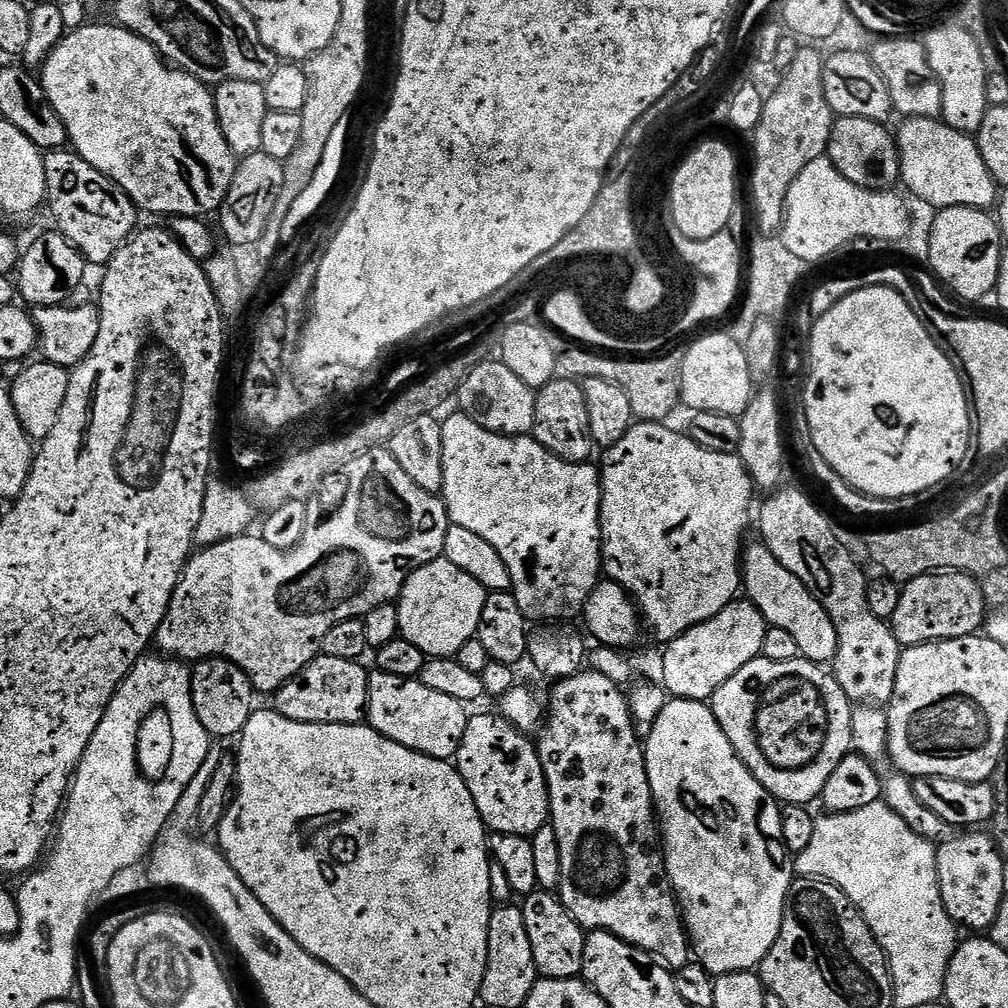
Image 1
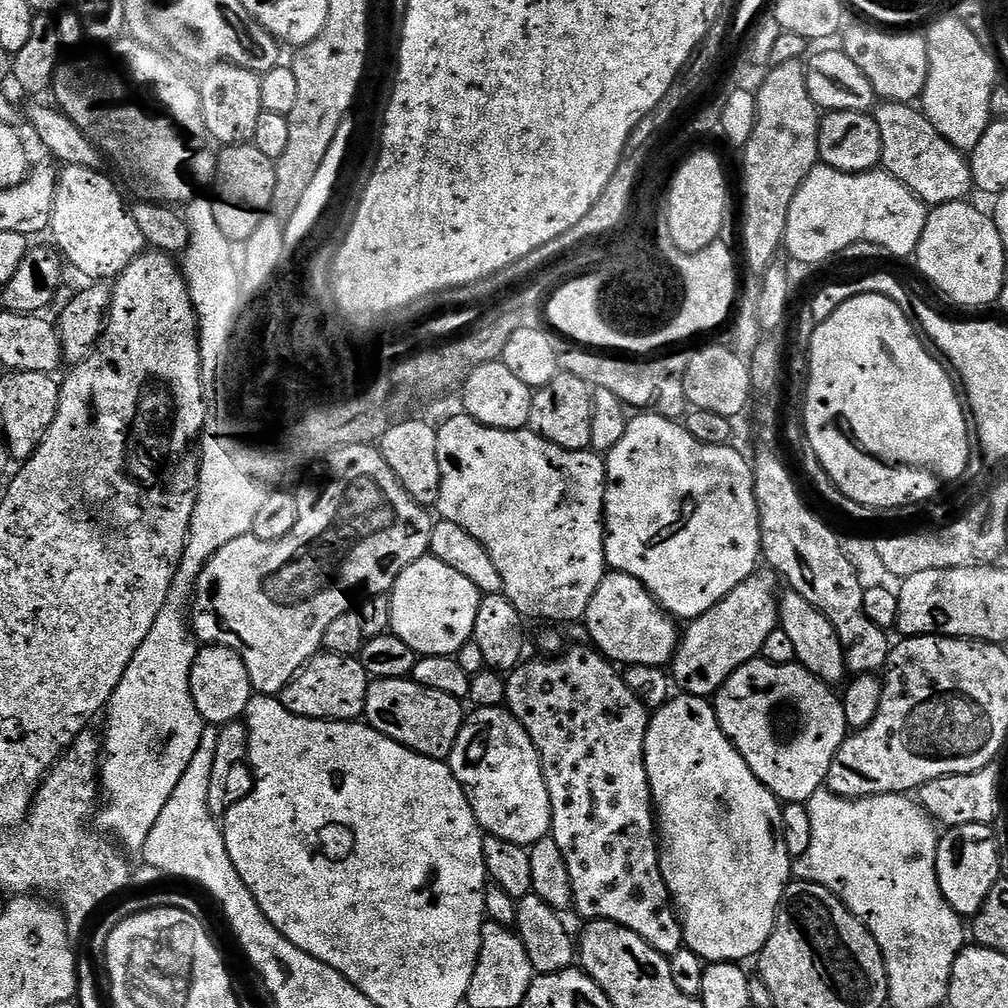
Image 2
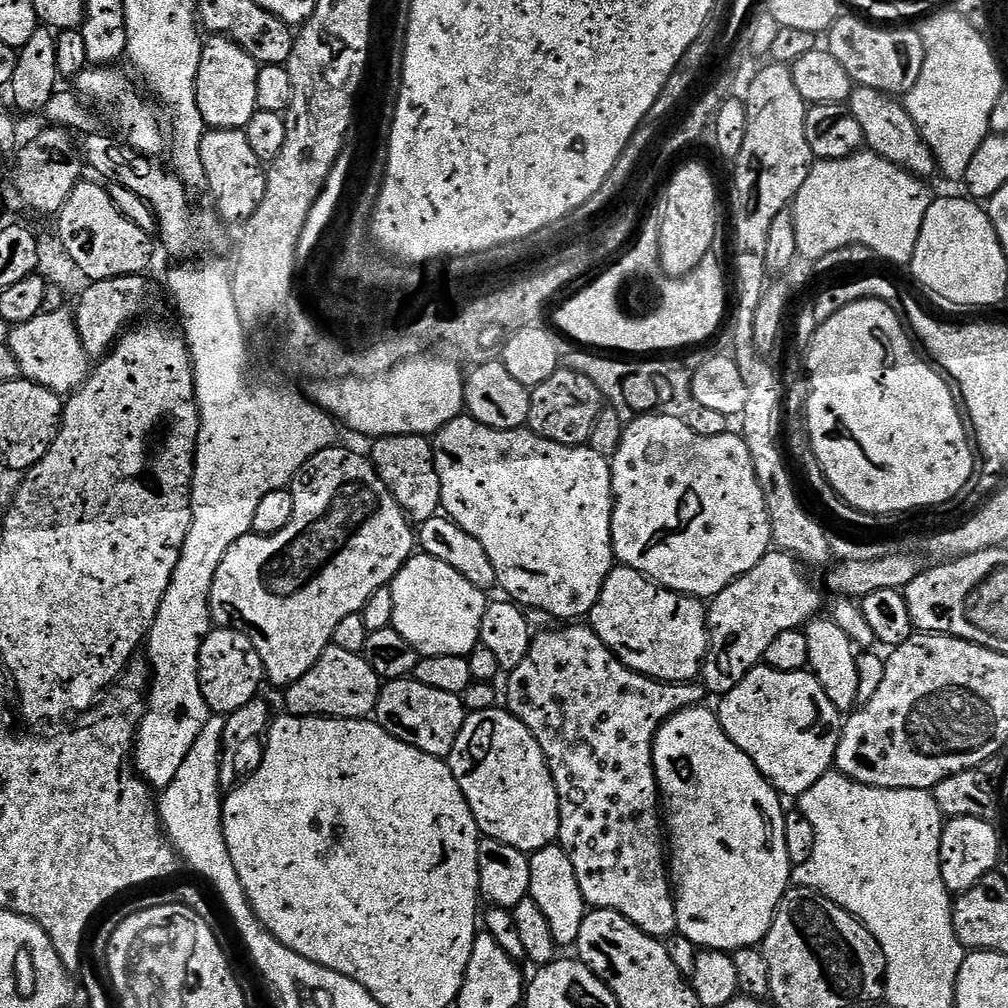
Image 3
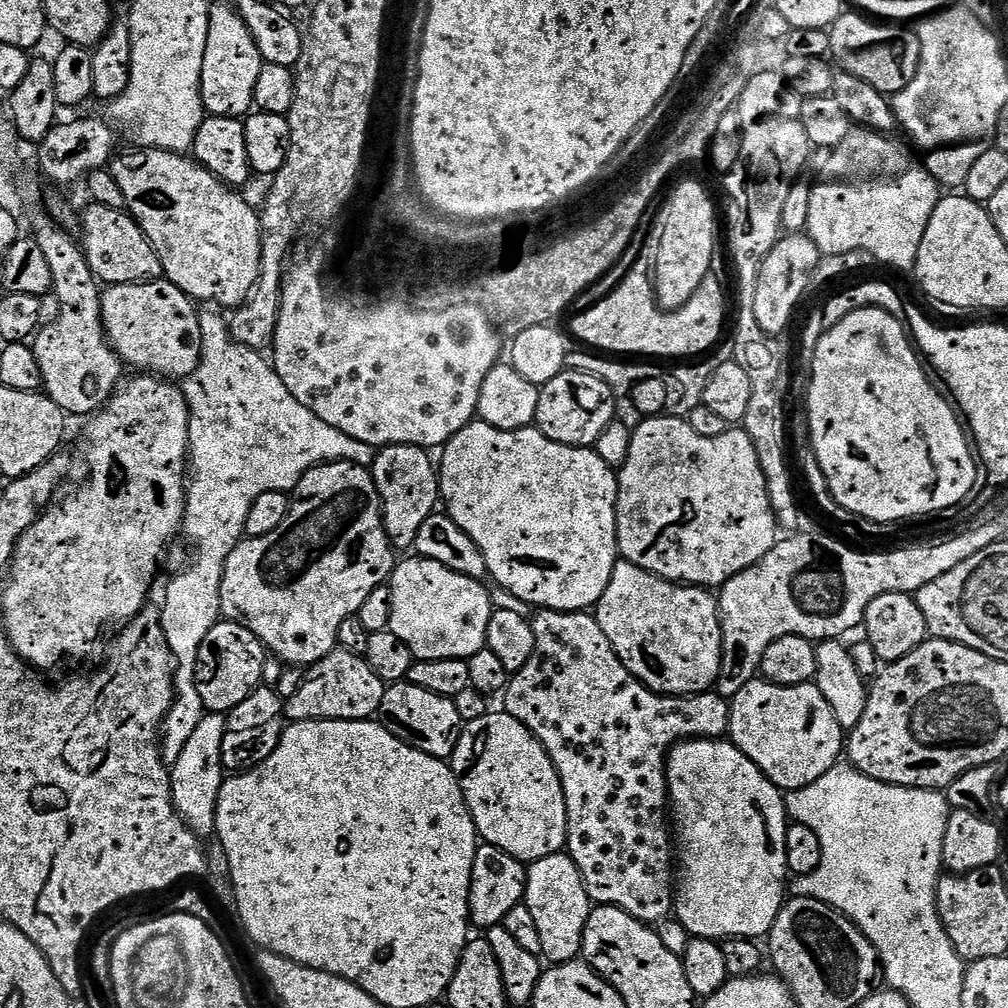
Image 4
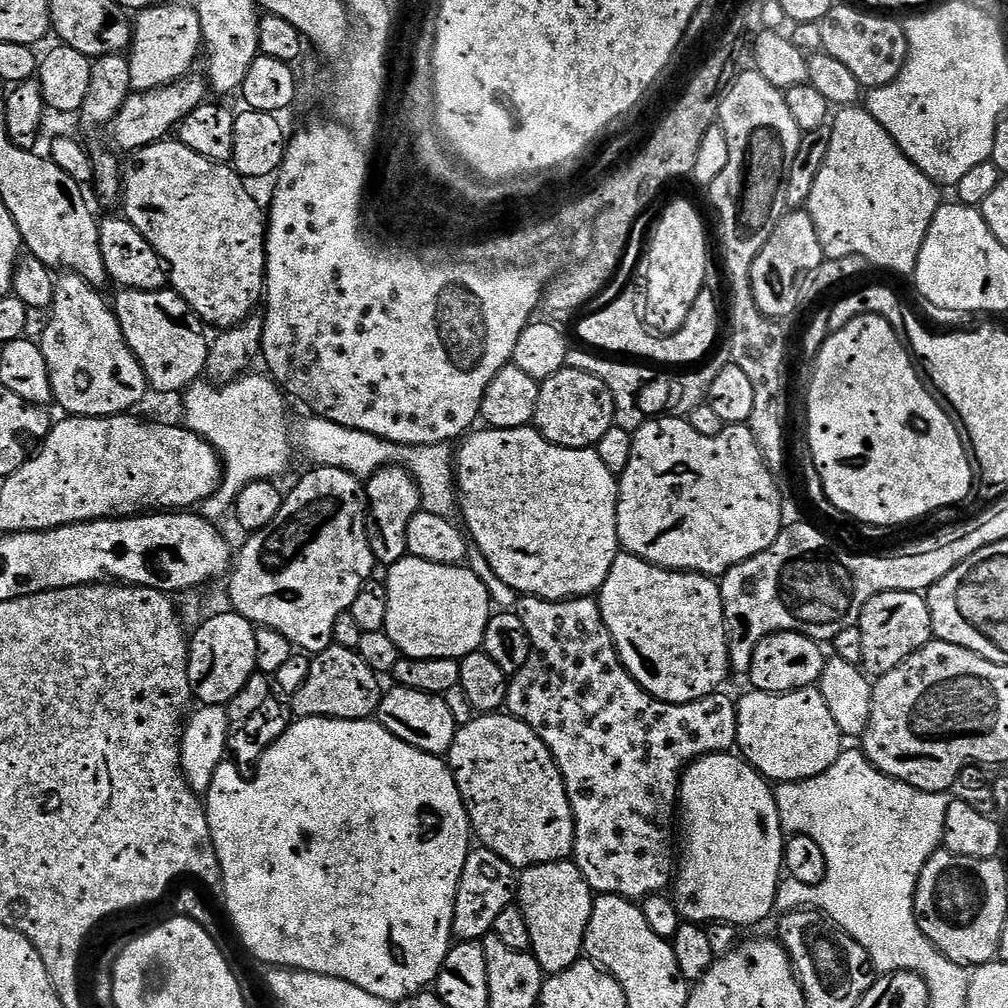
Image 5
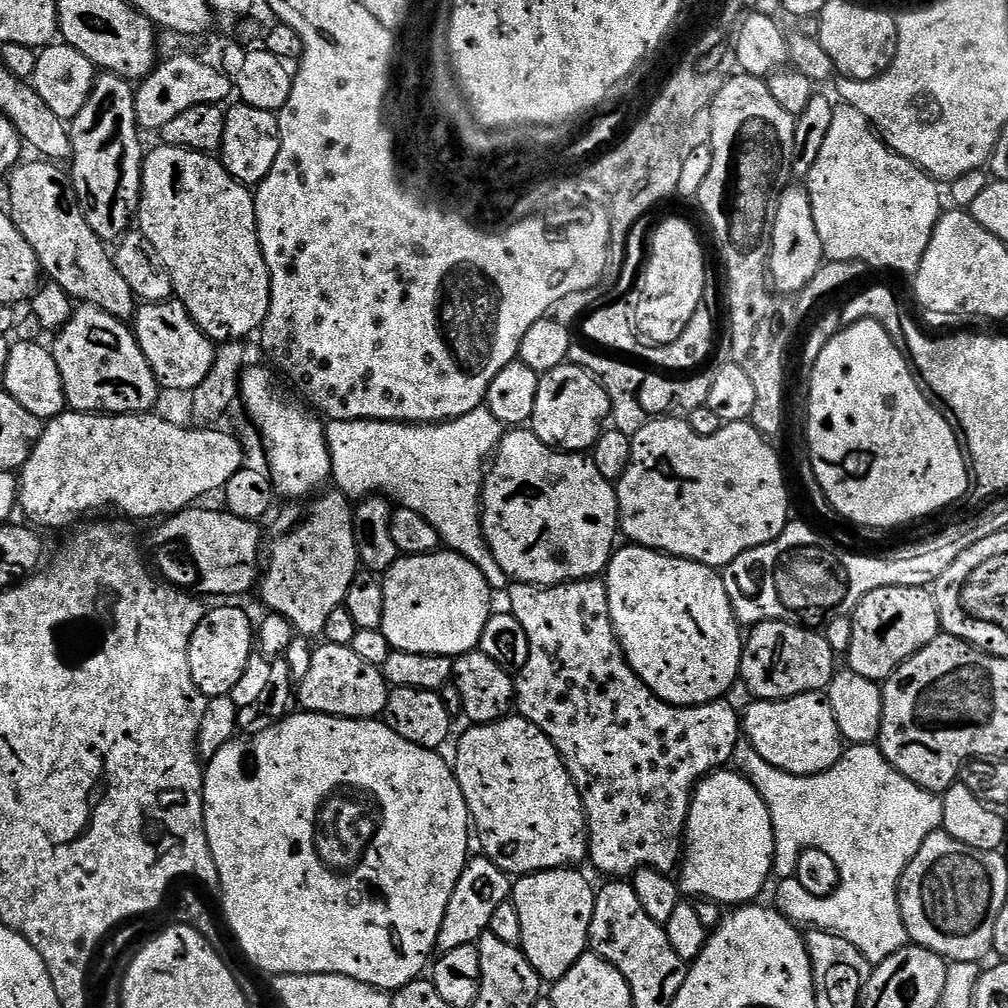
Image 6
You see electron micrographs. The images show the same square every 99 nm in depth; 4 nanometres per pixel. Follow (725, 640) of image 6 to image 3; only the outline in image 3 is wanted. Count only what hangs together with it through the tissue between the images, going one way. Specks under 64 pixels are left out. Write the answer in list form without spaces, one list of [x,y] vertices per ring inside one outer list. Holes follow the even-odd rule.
[[[613,567],[604,580],[598,602],[592,607],[590,626],[627,668],[633,668],[652,680],[678,684],[695,681],[701,675],[704,656],[708,653],[708,608],[705,601],[662,588],[638,570]]]

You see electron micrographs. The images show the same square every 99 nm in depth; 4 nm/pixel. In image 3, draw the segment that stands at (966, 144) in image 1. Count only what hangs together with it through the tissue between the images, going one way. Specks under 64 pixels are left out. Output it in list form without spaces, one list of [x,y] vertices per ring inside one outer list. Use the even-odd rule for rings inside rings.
[[[857,85],[848,101],[848,107],[858,124],[862,126],[865,145],[869,151],[908,169],[915,176],[929,178],[928,176],[935,175],[937,166],[933,152],[899,99],[886,92],[874,90],[873,87]]]

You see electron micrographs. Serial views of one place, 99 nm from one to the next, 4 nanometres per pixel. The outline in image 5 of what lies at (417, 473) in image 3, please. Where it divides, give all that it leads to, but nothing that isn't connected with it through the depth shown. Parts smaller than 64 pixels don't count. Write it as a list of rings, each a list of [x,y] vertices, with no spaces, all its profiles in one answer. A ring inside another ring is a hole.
[[[399,466],[379,468],[375,474],[367,477],[368,494],[368,541],[377,565],[391,566],[408,555],[406,546],[406,526],[410,518],[422,510],[420,488],[416,479],[407,470]]]

